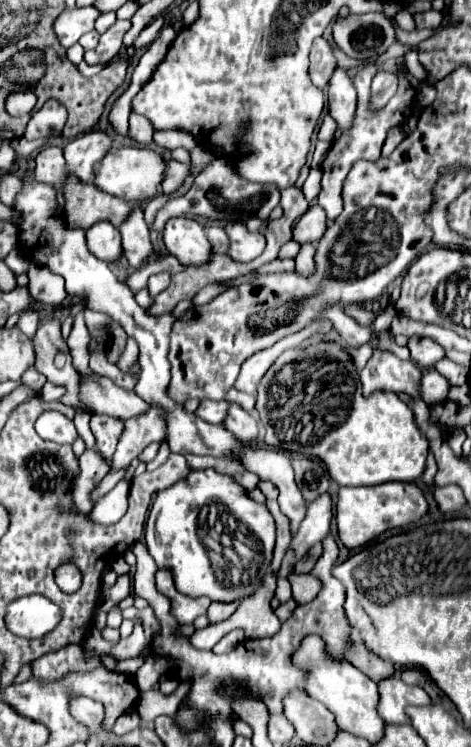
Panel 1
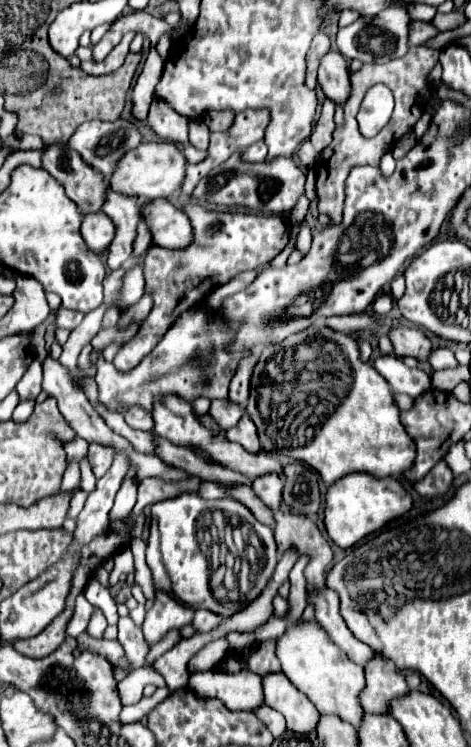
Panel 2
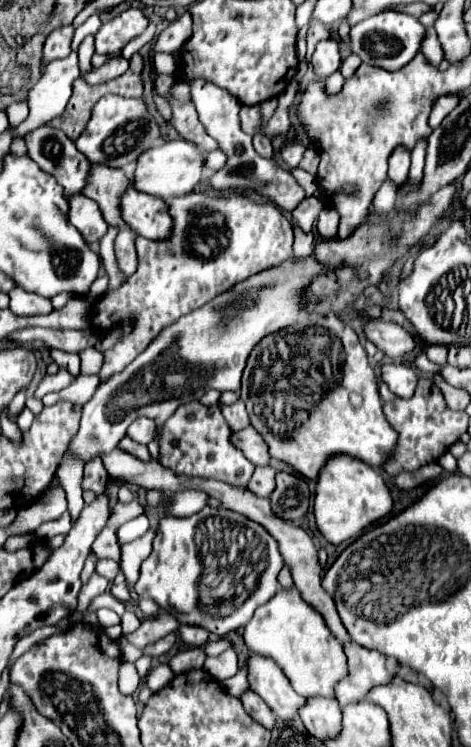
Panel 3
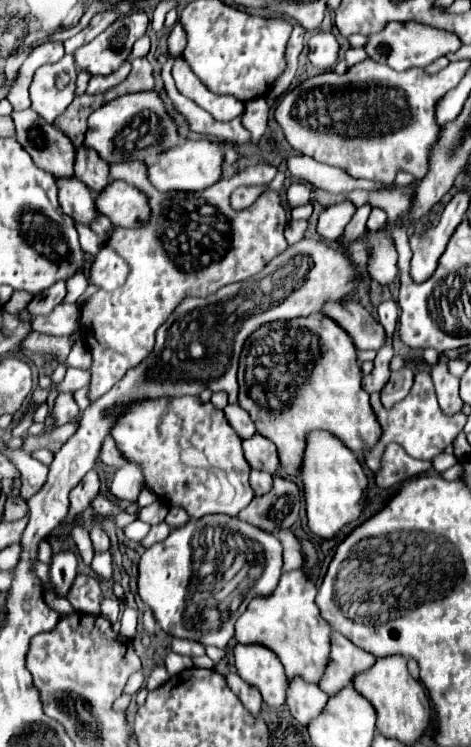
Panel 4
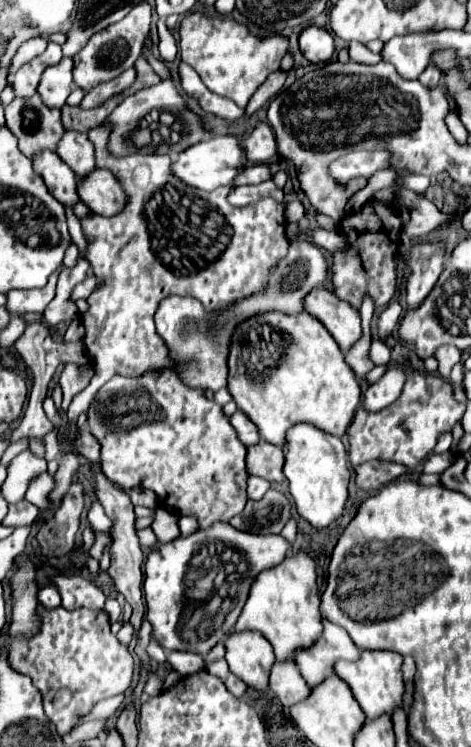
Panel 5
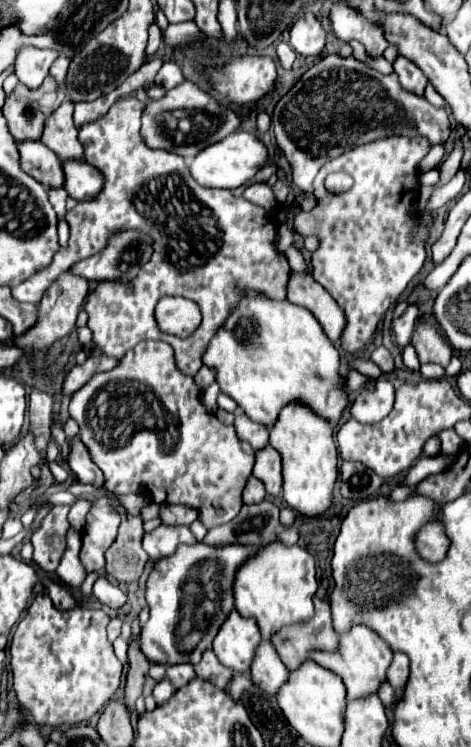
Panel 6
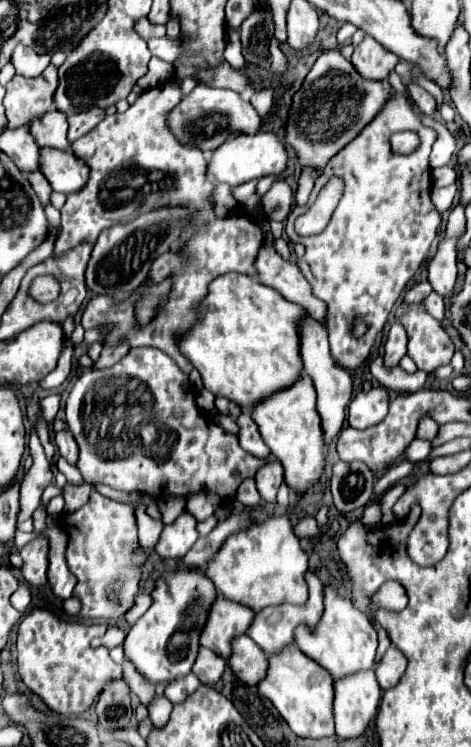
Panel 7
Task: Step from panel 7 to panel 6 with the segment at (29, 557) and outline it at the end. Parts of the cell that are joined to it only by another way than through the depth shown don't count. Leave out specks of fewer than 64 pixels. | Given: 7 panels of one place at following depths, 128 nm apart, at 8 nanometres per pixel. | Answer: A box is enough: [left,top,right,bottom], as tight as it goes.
[30,506,70,572]

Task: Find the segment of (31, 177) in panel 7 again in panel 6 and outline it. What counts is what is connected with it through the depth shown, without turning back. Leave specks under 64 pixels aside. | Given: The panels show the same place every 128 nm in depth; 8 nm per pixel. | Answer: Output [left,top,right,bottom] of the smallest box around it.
[46,188,68,218]

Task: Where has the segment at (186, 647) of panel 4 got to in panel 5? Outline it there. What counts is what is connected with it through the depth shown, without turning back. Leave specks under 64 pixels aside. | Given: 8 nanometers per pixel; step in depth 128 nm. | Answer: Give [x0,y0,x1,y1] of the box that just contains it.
[168,652,204,676]

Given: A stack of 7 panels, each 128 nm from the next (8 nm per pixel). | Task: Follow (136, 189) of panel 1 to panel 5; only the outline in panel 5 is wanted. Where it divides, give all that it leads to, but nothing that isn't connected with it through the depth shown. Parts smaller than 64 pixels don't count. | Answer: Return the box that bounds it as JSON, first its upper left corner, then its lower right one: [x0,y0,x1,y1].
[172,136,246,190]

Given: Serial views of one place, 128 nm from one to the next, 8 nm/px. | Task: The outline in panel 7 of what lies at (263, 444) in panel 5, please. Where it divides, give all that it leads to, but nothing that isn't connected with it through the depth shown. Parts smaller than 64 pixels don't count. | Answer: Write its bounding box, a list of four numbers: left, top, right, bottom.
[254,462,284,504]

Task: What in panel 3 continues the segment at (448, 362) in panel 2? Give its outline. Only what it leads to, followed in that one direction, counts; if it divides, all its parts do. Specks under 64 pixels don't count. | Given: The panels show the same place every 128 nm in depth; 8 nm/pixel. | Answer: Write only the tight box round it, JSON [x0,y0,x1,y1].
[426,346,448,366]

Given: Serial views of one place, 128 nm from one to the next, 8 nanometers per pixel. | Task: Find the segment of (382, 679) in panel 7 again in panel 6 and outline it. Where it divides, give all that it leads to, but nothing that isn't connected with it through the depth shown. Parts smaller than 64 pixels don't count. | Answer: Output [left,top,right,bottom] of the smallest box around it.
[386,652,408,690]

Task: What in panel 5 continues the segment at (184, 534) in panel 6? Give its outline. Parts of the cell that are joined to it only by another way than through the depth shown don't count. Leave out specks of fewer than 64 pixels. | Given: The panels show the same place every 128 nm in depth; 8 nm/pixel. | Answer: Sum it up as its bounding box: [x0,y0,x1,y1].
[138,528,160,550]

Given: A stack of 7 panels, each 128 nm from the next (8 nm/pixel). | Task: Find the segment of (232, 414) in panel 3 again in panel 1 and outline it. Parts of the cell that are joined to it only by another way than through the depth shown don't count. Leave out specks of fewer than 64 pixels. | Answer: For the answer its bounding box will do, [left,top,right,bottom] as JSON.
[198,400,230,424]

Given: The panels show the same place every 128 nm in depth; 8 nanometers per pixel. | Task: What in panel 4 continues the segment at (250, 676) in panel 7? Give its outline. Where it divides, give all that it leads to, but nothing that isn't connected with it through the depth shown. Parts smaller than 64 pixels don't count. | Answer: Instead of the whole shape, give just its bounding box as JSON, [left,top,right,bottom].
[286,676,328,724]

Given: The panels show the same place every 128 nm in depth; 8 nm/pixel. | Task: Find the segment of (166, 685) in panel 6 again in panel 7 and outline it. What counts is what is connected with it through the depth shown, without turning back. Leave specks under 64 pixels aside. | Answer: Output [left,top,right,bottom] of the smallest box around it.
[148,696,172,730]

